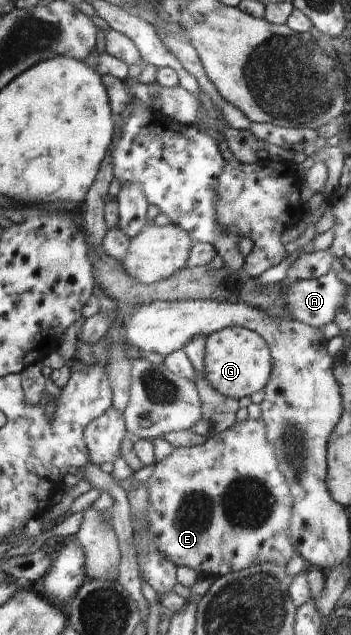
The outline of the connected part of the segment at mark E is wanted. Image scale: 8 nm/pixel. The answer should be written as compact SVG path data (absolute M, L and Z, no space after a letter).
M250 419L246 421L235 421L233 427L221 431L208 437L205 443L201 445L193 445L193 447L175 448L169 458L163 459L163 462L156 463L153 475L146 481L147 489L149 489L149 511L145 513L145 521L149 525L149 533L153 535L153 543L157 545L157 549L165 555L169 561L173 561L175 566L185 566L199 573L213 575L215 577L228 575L232 572L245 570L253 565L261 566L263 563L288 563L297 556L298 553L293 549L292 540L290 537L290 520L292 515L293 497L289 490L289 485L286 483L286 478L279 471L279 463L275 457L275 449L273 443L267 440L267 427L265 421L260 419Z

